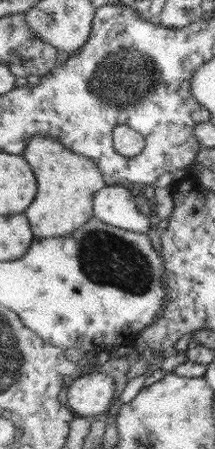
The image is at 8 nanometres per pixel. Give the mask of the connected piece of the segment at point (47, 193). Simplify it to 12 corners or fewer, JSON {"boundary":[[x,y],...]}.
{"boundary":[[34,137],[35,236],[69,236],[96,218],[109,186],[95,160]]}

